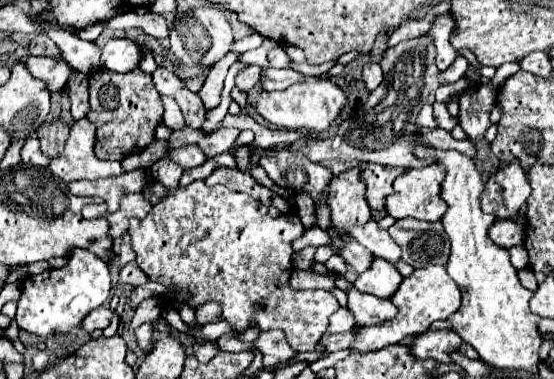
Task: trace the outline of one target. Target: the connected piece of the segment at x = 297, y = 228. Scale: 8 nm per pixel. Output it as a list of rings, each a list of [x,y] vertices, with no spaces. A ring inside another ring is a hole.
[[[169,158],[157,160],[151,166],[151,174],[157,182],[169,188],[169,194],[159,204],[155,204],[143,220],[137,218],[131,220],[129,236],[131,236],[133,250],[137,254],[139,268],[153,282],[161,282],[167,286],[175,284],[179,288],[173,306],[177,306],[179,302],[187,302],[189,306],[197,308],[199,304],[215,300],[223,306],[223,320],[229,320],[237,332],[247,328],[249,322],[257,322],[261,330],[271,330],[271,328],[283,330],[289,346],[293,346],[293,350],[297,352],[315,350],[319,338],[327,330],[329,316],[339,310],[339,302],[331,292],[325,290],[299,292],[289,286],[289,276],[293,272],[291,242],[305,232],[299,216],[289,214],[289,216],[271,218],[267,214],[267,206],[253,200],[251,196],[233,192],[225,186],[207,186],[205,180],[195,180],[189,186],[181,188],[179,186],[181,166]],[[255,304],[263,304],[265,308],[261,312],[255,312],[253,310]]]

